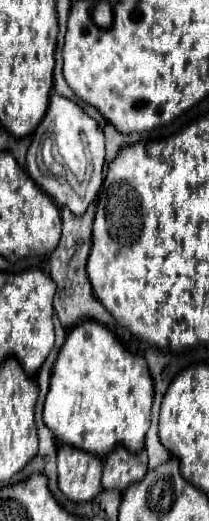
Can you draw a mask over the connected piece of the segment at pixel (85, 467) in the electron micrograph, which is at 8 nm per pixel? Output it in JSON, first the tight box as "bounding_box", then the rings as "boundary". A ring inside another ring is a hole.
{"bounding_box":[58,446,102,502],"boundary":[[[74,446],[58,448],[58,486],[70,502],[90,502],[100,490],[102,462],[98,456],[76,450]]]}

